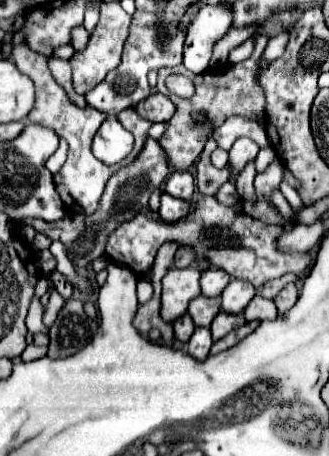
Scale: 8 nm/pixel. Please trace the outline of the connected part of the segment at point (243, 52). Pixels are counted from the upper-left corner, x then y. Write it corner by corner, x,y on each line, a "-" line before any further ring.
249,37
245,39
239,47
235,47
231,53
229,53
229,61
231,63
239,63
239,61
245,61
251,53
253,53
253,47
255,47
255,37

